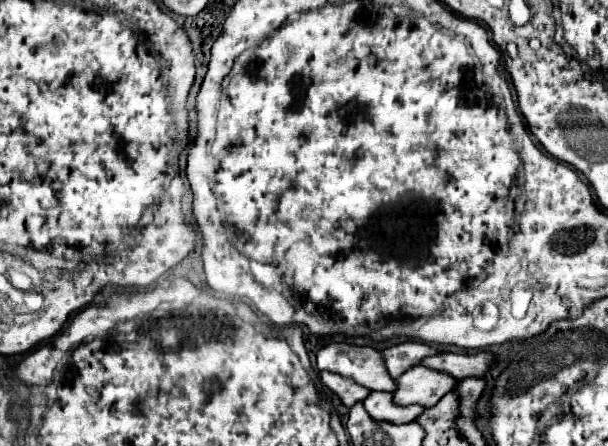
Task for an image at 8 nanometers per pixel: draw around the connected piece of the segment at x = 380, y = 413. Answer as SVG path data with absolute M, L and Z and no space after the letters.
M372 392L364 400L366 410L374 420L390 420L394 424L404 424L416 420L426 408L420 404L410 404L410 406L400 406L394 402L394 392Z

